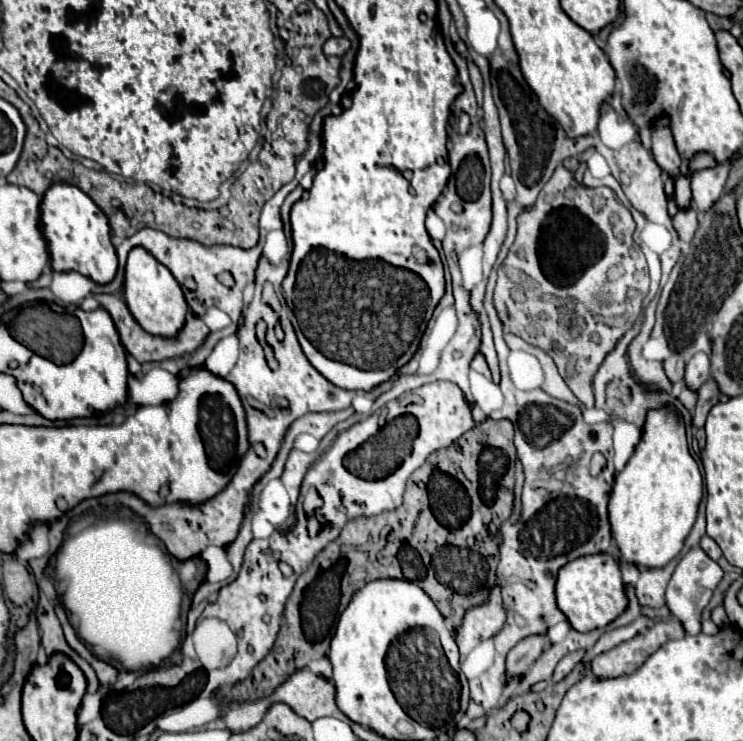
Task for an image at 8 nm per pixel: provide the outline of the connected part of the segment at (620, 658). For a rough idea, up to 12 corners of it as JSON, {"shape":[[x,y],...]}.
{"shape":[[676,621],[646,633],[594,657],[600,679],[630,675],[668,635],[682,637]]}

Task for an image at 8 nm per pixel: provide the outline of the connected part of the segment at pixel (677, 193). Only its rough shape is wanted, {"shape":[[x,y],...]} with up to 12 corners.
{"shape":[[690,177],[674,183],[674,201],[680,211],[692,207]]}

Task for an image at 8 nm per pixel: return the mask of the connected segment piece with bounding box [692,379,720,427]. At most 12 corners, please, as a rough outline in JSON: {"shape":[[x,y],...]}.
{"shape":[[708,379],[698,389],[692,425],[702,427],[708,409],[720,401],[716,383]]}

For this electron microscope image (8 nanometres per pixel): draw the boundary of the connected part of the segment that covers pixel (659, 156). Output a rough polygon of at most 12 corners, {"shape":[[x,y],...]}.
{"shape":[[668,129],[652,133],[652,155],[668,177],[680,175],[680,155]]}

